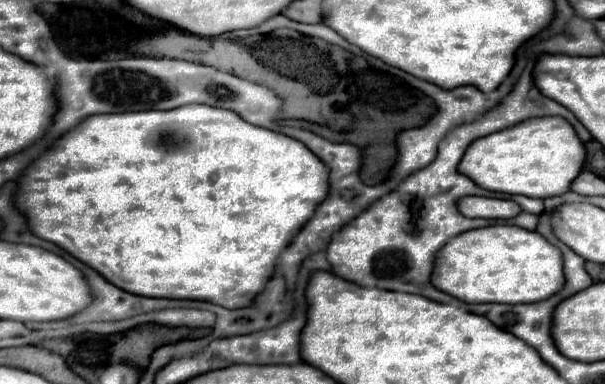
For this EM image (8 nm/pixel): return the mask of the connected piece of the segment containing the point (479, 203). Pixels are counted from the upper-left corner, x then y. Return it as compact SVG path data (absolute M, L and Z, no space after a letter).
M463 197L459 201L459 211L465 217L483 217L483 219L511 219L517 217L523 209L511 199L495 197Z

